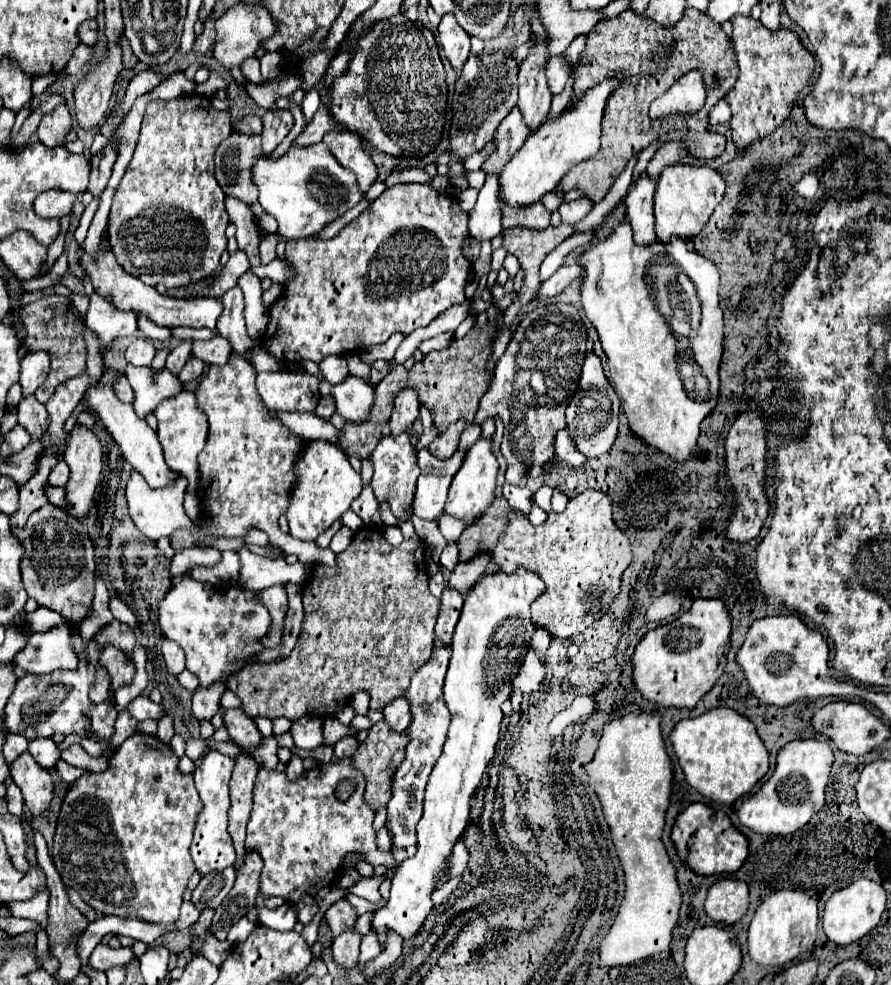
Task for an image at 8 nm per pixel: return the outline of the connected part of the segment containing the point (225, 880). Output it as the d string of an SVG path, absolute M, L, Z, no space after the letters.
M234 867L206 873L198 883L198 887L192 891L192 903L196 903L198 909L206 909L206 907L216 909L222 903L222 899L230 893L234 885L234 877L236 877Z

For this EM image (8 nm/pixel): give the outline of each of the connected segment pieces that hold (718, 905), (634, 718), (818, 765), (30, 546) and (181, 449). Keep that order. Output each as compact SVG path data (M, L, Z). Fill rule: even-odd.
M738 879L716 881L706 895L704 909L718 923L736 923L748 909L748 887Z
M630 713L606 723L600 739L600 747L594 759L586 765L586 773L590 779L590 787L594 789L602 805L604 819L610 827L610 841L624 869L624 885L626 885L624 901L600 945L600 967L618 967L664 951L670 943L672 929L678 921L678 909L682 903L680 889L676 883L676 869L670 863L664 843L660 839L664 829L664 815L670 801L670 787L672 787L672 763L664 749L664 741L660 733L660 715Z
M814 739L790 741L776 757L774 775L738 809L740 823L760 835L792 835L802 829L824 805L832 761L834 757L828 743Z
M46 505L38 511L38 529L34 531L32 537L24 537L24 527L12 529L12 535L16 535L16 539L24 547L20 569L28 597L36 599L36 603L42 607L50 607L60 615L66 615L66 619L70 619L74 625L78 625L90 611L94 597L94 569L96 569L94 543L80 531L82 523L76 517L68 515L66 509L54 505ZM56 527L62 529L62 535L54 535L52 529Z
M182 391L176 397L164 399L156 411L154 411L156 419L158 419L158 439L160 445L164 449L164 459L170 465L172 471L182 473L188 479L188 493L196 495L198 491L198 453L204 449L206 445L206 437L208 437L208 421L206 415L198 409L196 405L196 397L192 391Z

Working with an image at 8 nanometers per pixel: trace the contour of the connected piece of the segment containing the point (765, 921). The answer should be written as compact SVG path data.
M780 889L766 897L756 909L748 927L748 953L750 959L764 967L786 967L814 947L818 925L816 899L800 889Z

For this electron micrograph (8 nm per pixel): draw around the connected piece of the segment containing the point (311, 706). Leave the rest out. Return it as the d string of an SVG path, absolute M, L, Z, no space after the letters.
M360 527L352 539L352 543L336 557L338 559L338 571L336 569L330 569L326 565L318 565L318 567L312 567L310 569L310 579L312 583L304 589L304 611L306 611L306 619L304 619L304 625L302 625L302 633L298 637L298 643L296 643L296 649L290 653L290 657L286 661L280 661L280 663L254 663L254 665L246 665L242 667L238 673L234 673L230 679L228 679L228 689L232 693L236 693L242 701L242 711L248 715L248 717L268 717L268 719L276 719L278 717L285 717L291 721L294 719L300 719L308 716L328 717L330 713L336 713L340 711L348 699L366 689L370 693L370 709L382 709L386 703L390 703L392 699L400 697L402 691L410 685L410 675L414 671L418 671L418 667L422 667L422 663L426 663L426 659L430 657L430 651L434 647L434 625L436 625L436 617L438 617L438 607L440 607L440 599L436 599L430 591L428 591L428 573L426 573L426 547L424 543L420 541L418 535L410 537L410 539L404 539L398 547L392 547L384 533L382 531L372 531L372 529L364 529Z

